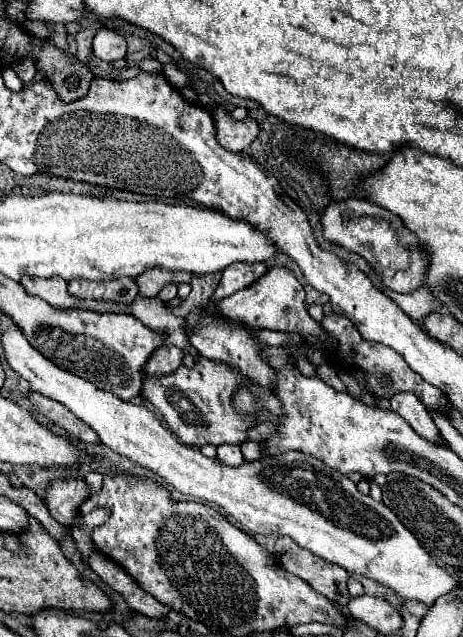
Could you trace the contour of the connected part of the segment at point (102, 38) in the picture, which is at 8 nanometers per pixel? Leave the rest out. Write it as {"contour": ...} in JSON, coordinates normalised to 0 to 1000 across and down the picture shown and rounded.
{"contour":[[[218,42],[201,58],[201,83],[222,96],[244,99],[274,86],[274,68],[253,49]]]}

